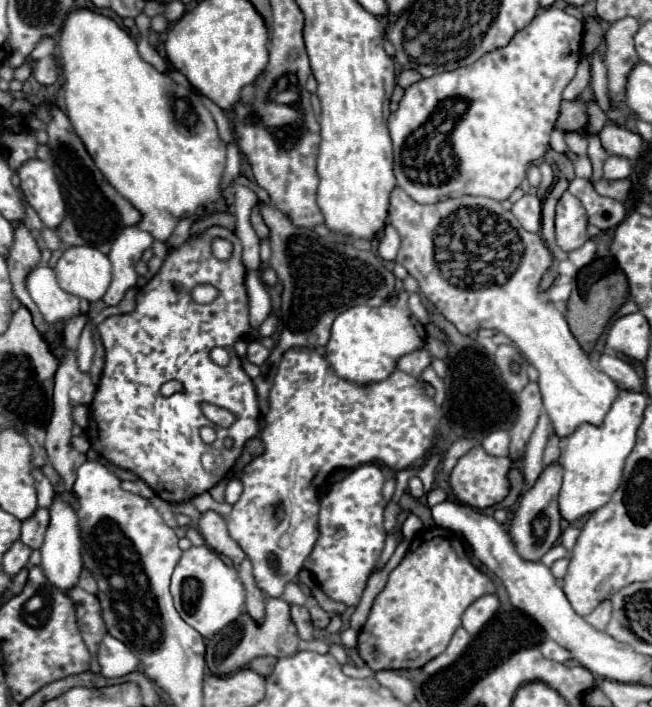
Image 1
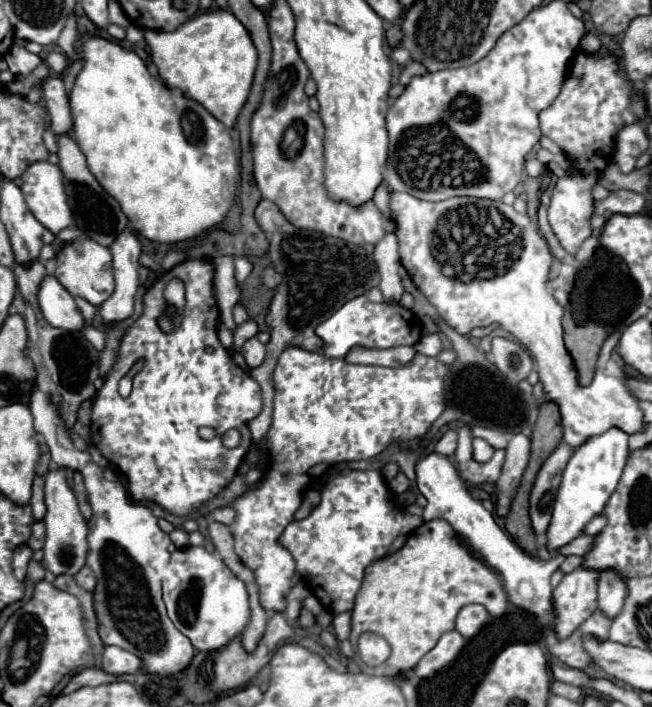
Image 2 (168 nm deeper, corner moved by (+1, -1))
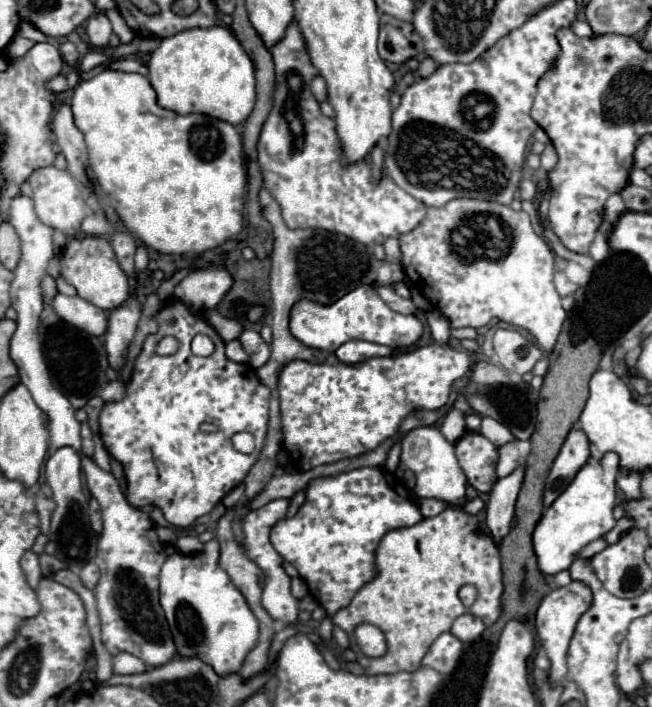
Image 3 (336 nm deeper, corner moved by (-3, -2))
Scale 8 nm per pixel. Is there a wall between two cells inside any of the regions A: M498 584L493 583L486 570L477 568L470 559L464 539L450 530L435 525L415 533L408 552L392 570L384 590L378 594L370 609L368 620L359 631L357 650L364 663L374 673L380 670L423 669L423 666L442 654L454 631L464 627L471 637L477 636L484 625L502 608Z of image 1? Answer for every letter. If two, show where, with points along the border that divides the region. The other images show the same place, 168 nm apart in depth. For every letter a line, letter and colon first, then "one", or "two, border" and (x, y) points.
A: two, border (497, 593), (486, 593), (478, 597), (461, 614), (461, 626)

